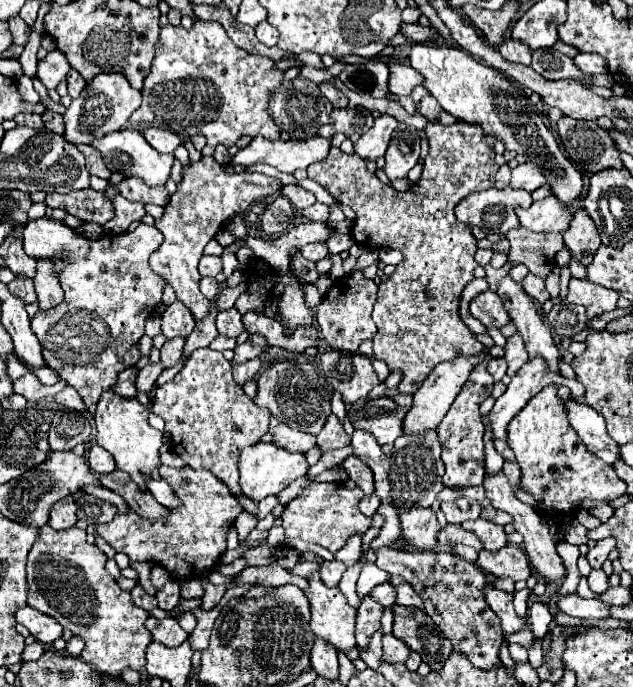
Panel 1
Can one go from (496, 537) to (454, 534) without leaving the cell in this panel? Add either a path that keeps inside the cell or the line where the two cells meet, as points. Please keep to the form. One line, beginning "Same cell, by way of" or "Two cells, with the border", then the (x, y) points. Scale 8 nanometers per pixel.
Two cells, with the border (461, 524), (461, 527), (463, 529), (473, 532), (480, 539), (483, 549)

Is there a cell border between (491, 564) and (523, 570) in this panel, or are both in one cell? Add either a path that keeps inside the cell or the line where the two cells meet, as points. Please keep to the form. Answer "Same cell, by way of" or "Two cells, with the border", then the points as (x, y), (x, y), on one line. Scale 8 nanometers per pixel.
Same cell, by way of (507, 570)

